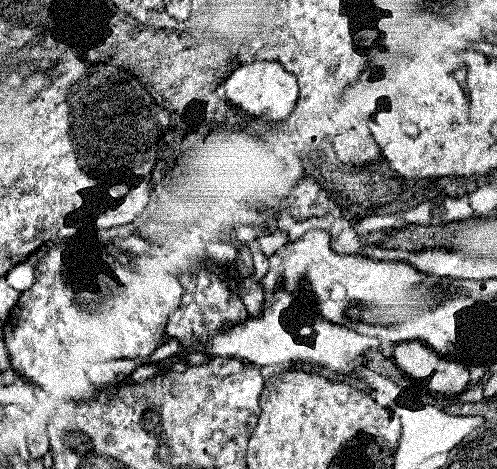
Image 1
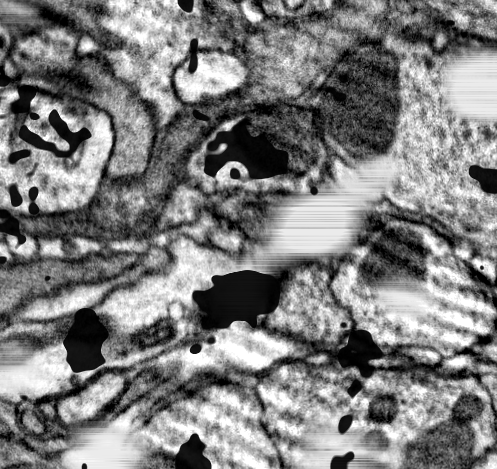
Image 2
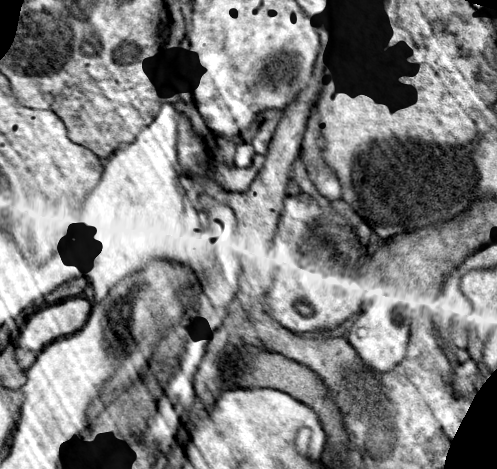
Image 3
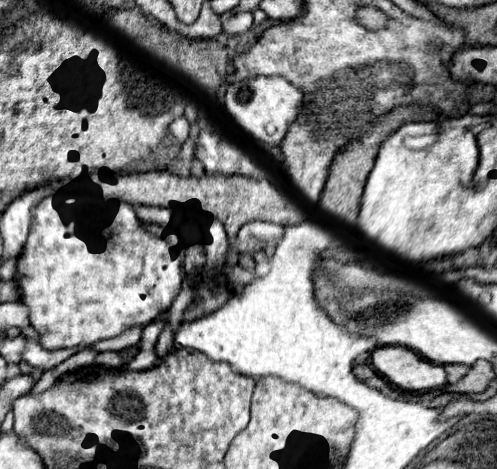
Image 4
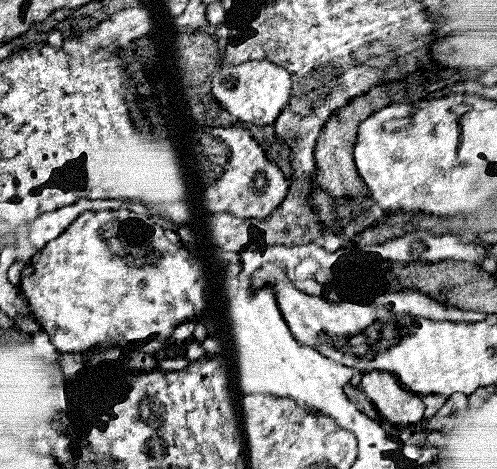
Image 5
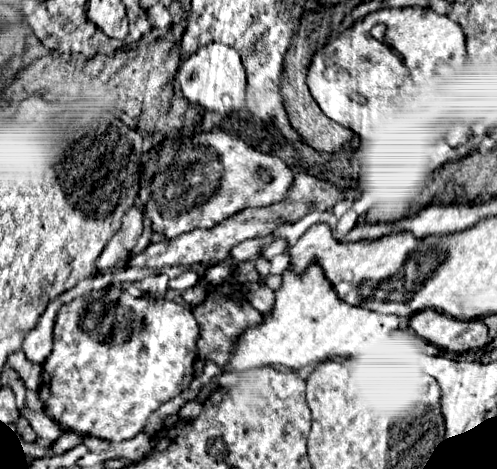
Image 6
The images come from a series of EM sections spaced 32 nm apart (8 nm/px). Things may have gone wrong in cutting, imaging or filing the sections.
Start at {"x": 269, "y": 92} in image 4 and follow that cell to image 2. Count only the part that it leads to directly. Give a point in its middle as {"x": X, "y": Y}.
{"x": 210, "y": 74}

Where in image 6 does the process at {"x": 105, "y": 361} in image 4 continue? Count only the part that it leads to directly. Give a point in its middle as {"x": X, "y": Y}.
{"x": 191, "y": 411}

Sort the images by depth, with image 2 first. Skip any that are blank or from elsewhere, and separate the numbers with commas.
2, 1, 6, 5, 3, 4

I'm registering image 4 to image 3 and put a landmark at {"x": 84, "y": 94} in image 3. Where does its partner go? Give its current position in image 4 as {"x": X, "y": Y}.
{"x": 196, "y": 435}

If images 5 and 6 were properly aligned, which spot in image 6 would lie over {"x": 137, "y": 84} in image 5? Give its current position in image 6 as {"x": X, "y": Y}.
{"x": 62, "y": 157}

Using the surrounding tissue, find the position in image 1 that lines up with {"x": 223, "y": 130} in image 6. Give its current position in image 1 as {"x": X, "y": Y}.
{"x": 252, "y": 133}

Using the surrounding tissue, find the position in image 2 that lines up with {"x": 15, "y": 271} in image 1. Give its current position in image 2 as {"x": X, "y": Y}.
{"x": 466, "y": 242}

